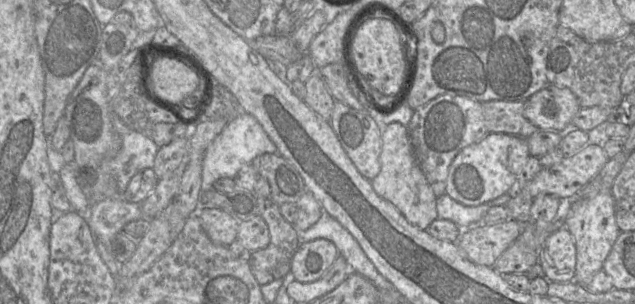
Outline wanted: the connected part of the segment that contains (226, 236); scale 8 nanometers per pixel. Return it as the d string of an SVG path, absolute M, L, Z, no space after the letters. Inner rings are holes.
M199 208L196 213L209 239L217 245L228 247L237 239L239 222L217 208Z

